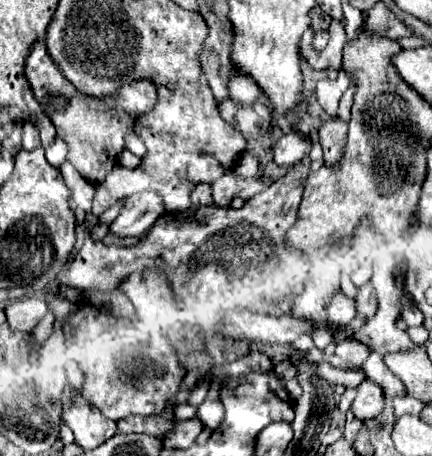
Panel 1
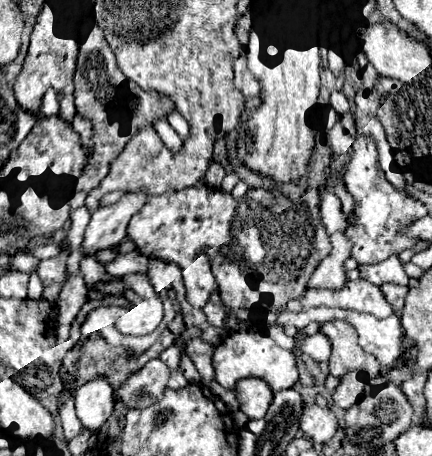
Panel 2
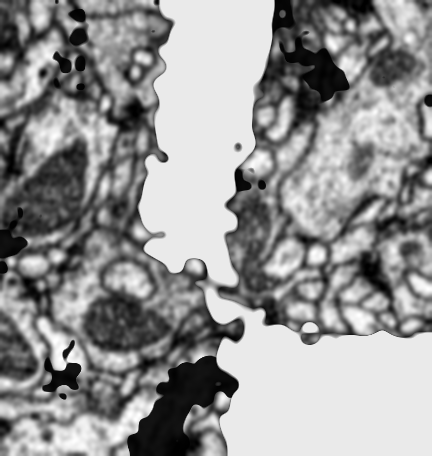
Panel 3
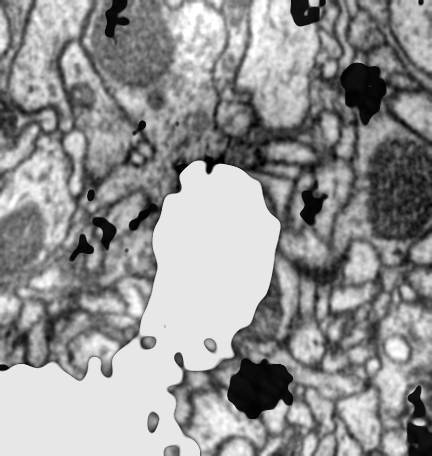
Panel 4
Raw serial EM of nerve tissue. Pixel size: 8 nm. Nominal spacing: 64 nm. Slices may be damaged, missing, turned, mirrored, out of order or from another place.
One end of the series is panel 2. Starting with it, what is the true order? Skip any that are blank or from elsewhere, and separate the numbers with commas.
2, 4, 1, 3

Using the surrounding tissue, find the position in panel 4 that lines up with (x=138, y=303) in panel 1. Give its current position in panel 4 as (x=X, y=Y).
(x=128, y=295)

